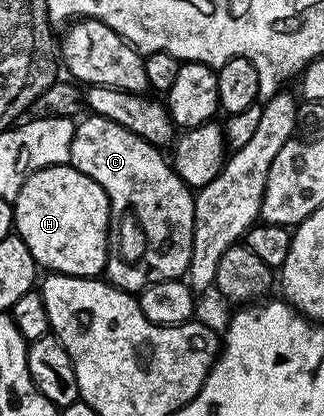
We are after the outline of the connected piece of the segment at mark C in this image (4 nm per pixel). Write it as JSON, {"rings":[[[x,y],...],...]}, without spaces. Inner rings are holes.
{"rings":[[[83,116],[74,130],[69,164],[100,183],[110,200],[110,250],[106,256],[104,277],[111,285],[125,289],[127,293],[137,294],[152,283],[177,281],[190,265],[195,194],[178,178],[173,164],[167,158],[165,161],[162,153],[159,146],[149,145],[107,117]]]}

